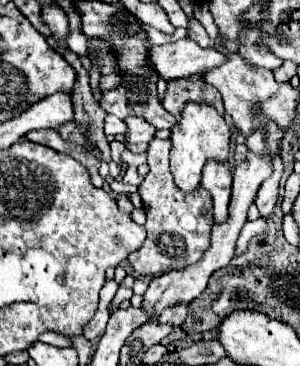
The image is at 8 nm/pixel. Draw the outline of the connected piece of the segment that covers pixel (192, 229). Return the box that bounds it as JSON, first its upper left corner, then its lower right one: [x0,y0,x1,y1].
[128,139,212,277]

